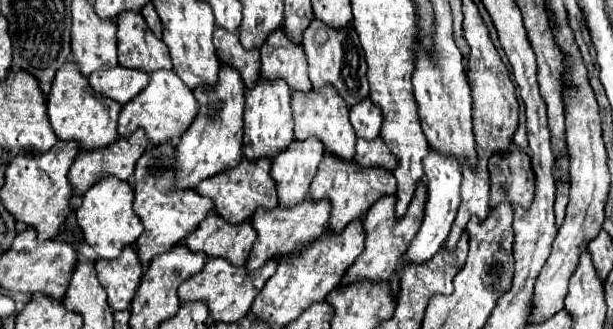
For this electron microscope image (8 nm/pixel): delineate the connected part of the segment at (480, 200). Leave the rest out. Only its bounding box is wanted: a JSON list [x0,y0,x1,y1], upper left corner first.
[445,166,489,248]

